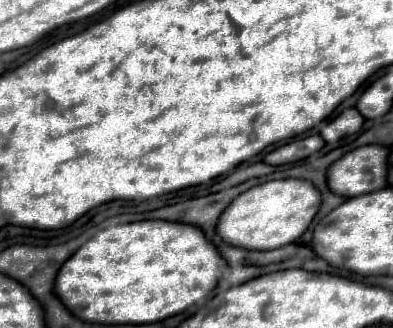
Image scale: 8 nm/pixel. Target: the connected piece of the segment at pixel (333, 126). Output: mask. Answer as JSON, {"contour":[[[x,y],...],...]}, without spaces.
{"contour":[[[346,108],[338,116],[334,116],[332,120],[326,120],[320,126],[320,136],[324,138],[324,142],[338,142],[344,136],[352,136],[360,132],[362,124],[364,124],[362,114],[358,114],[356,108]]]}

